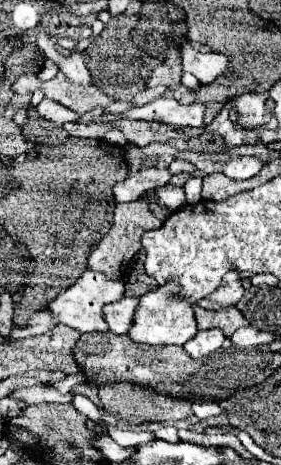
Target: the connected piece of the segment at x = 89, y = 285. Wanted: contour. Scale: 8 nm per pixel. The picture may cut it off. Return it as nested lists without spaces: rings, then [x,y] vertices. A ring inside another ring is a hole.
[[[85,271],[79,281],[65,289],[63,293],[59,293],[53,301],[49,301],[45,305],[45,311],[49,311],[55,319],[55,323],[63,323],[67,327],[77,329],[79,333],[91,333],[91,331],[107,331],[107,323],[103,323],[103,305],[121,299],[125,293],[125,285],[123,279],[113,279],[109,281],[105,275],[99,275],[97,271]]]

